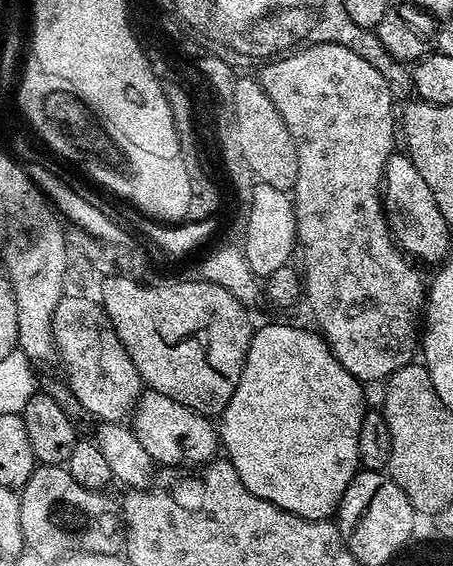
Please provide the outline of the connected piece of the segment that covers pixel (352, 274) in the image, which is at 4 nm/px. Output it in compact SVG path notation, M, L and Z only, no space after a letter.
M312 43L309 47L301 47L291 53L285 53L271 61L265 62L264 67L258 72L258 78L266 97L274 101L274 109L282 113L282 121L286 121L286 129L290 129L290 137L296 146L298 153L298 177L294 188L294 206L296 209L296 238L298 240L298 255L304 258L302 266L302 295L308 298L308 307L312 310L312 315L316 318L315 326L319 334L324 336L328 342L328 348L338 357L340 364L349 371L355 379L359 379L361 384L379 384L387 380L389 375L393 375L398 369L405 367L407 363L413 362L418 355L418 336L422 331L422 312L426 307L426 283L420 280L420 275L407 263L405 252L397 244L394 238L394 231L390 226L389 216L386 214L385 205L382 202L382 184L384 181L384 171L387 161L394 154L392 146L398 143L398 115L392 112L392 102L394 96L390 85L386 85L386 77L370 65L358 53L350 53L342 45L333 43Z

